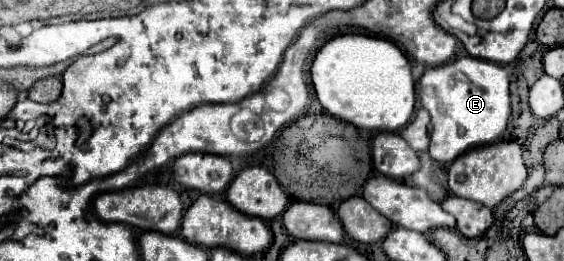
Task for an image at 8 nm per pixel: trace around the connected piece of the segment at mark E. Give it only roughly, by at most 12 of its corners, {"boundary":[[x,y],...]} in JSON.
{"boundary":[[474,57],[426,69],[430,157],[498,141],[510,77]]}

